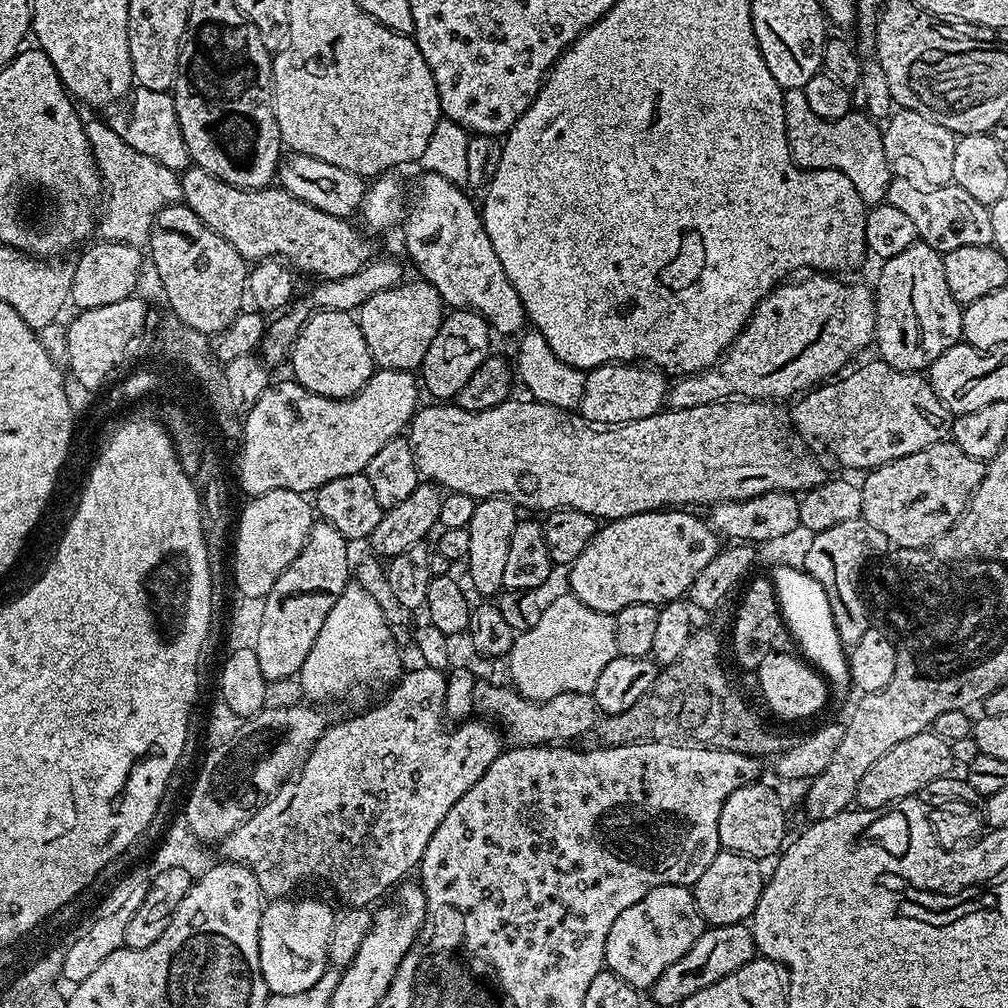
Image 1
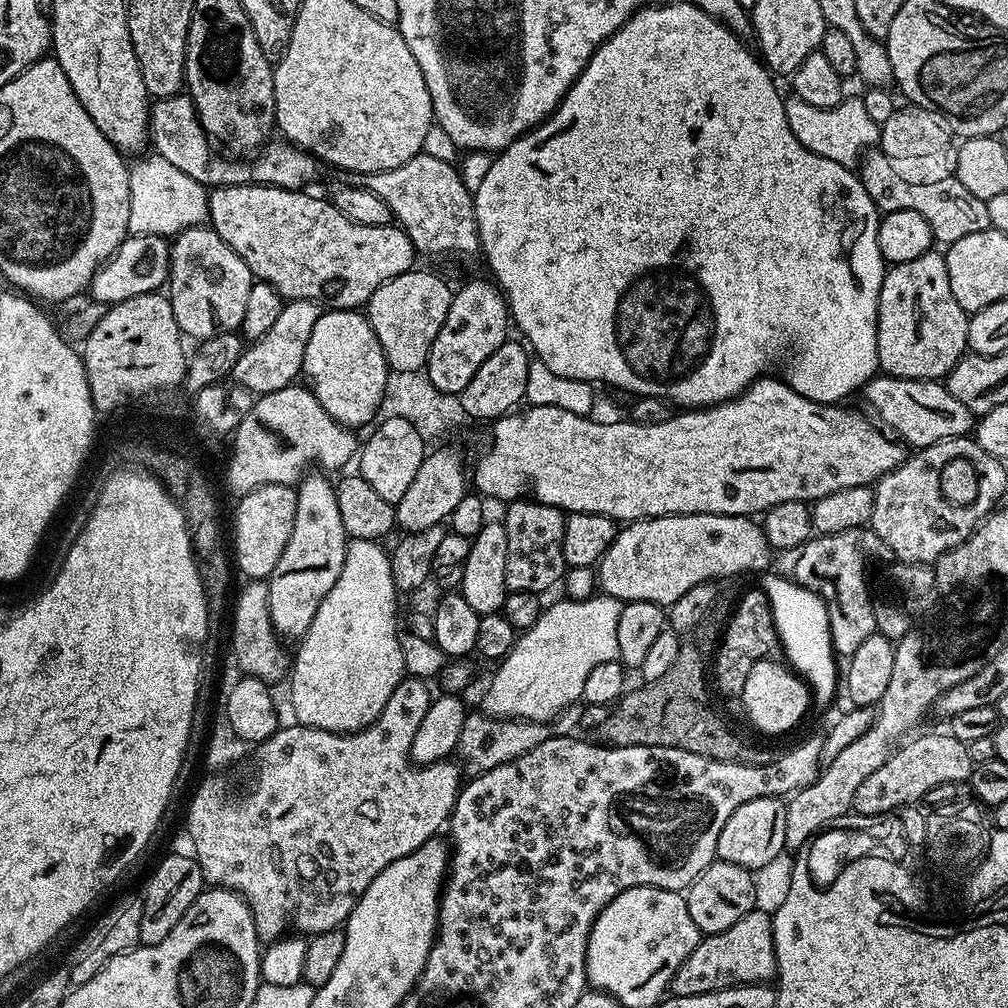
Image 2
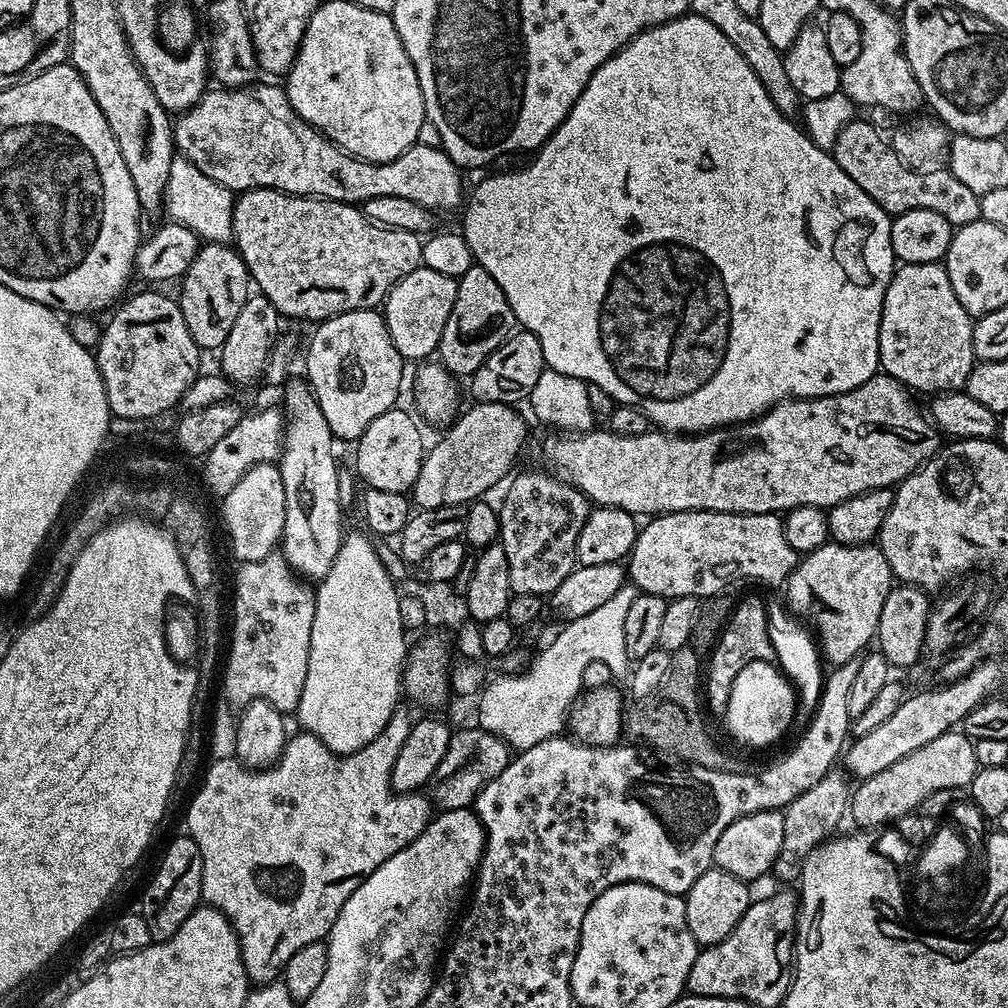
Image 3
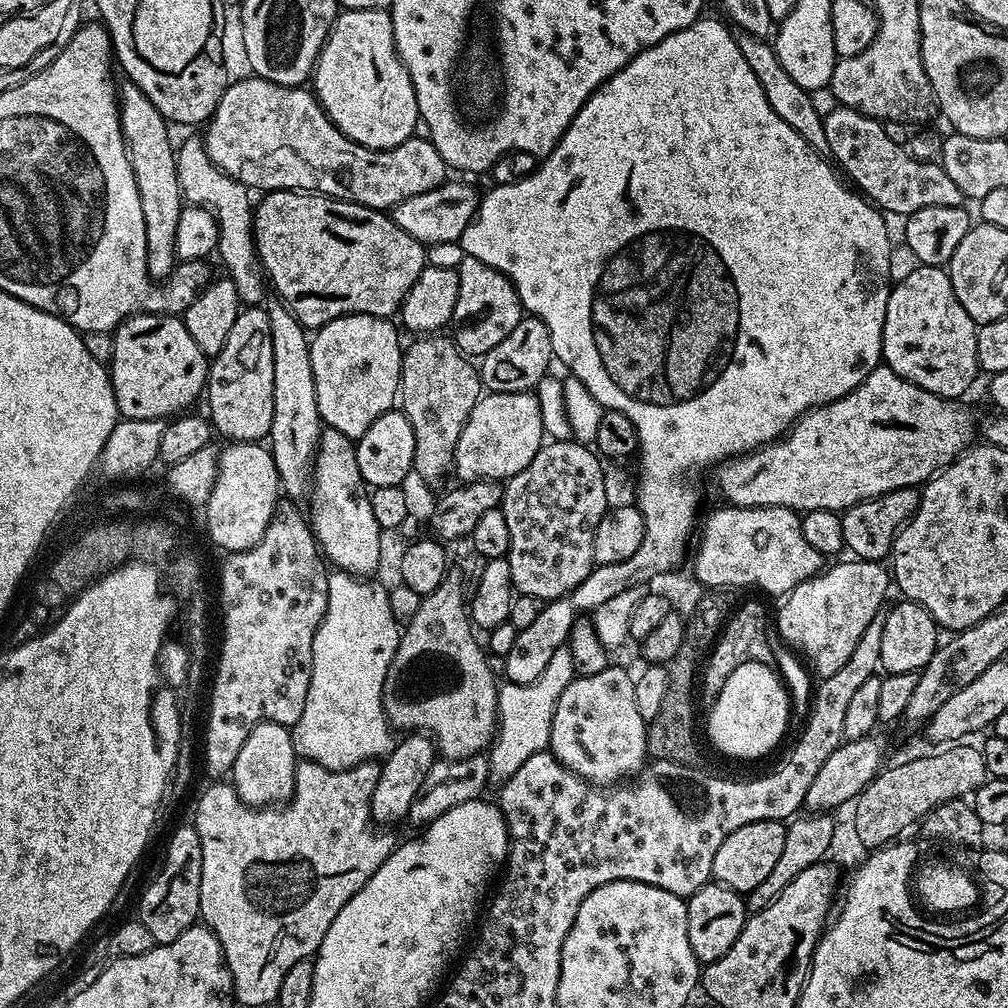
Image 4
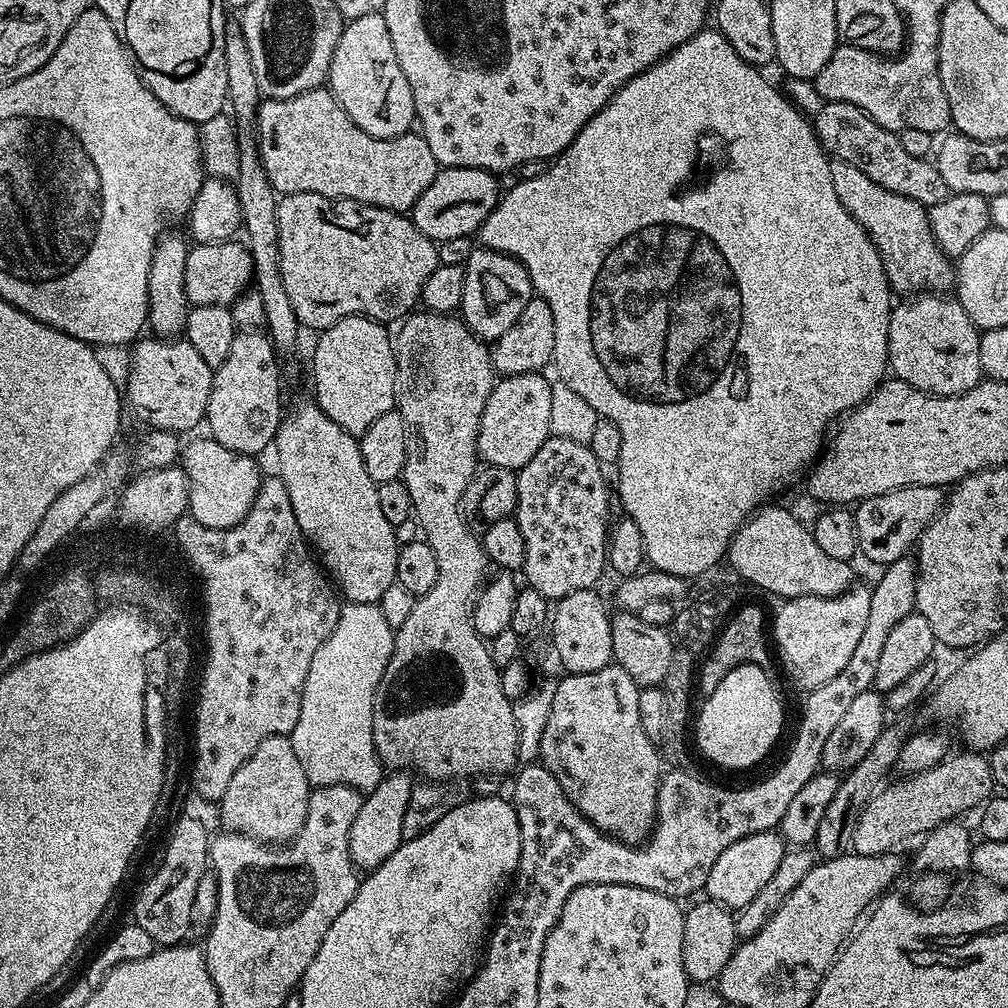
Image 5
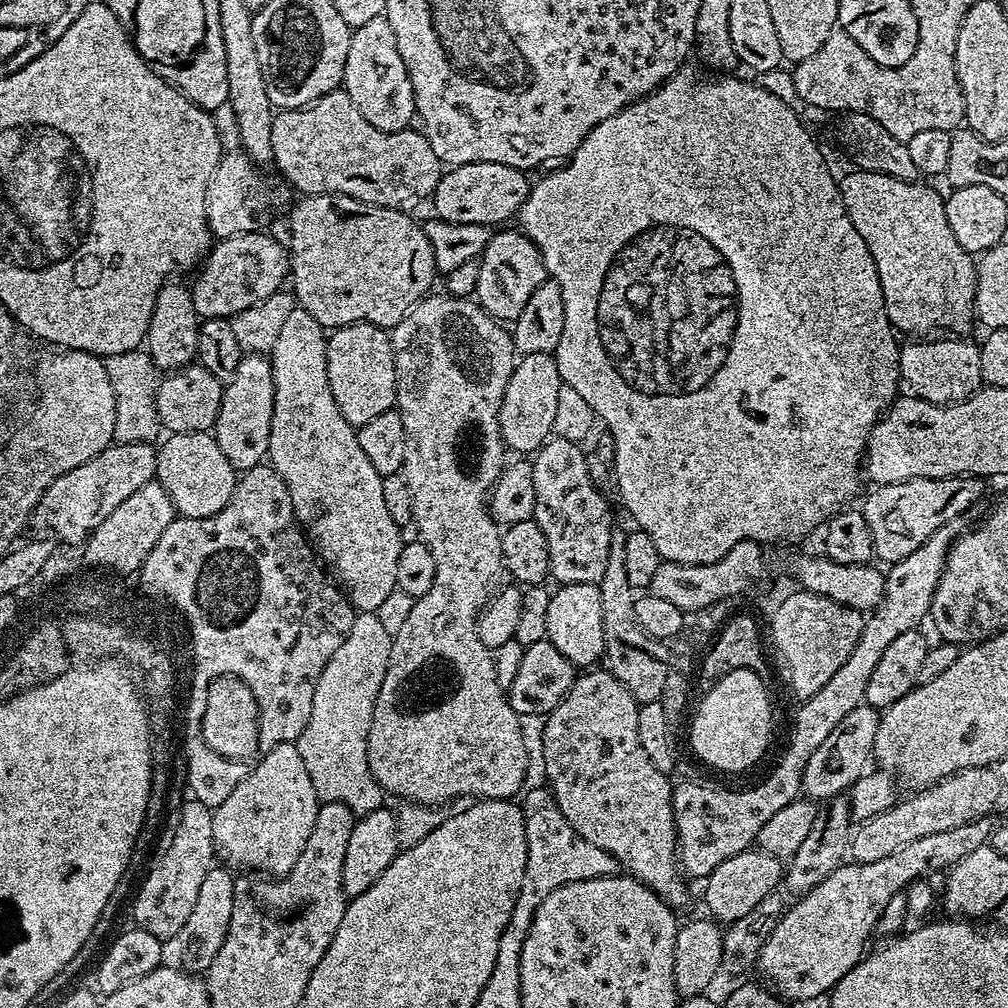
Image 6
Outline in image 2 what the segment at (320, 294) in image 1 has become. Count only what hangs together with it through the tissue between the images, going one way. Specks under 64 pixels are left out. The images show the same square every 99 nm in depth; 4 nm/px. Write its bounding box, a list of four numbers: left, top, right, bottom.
[229,300,321,396]

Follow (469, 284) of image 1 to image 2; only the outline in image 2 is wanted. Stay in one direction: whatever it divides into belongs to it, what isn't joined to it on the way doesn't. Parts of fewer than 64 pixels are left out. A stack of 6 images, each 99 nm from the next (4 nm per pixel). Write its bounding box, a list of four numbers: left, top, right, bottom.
[363,154,480,257]

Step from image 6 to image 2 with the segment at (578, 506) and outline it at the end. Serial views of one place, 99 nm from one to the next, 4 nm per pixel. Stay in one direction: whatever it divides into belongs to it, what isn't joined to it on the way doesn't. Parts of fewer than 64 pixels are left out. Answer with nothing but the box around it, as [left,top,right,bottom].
[502,498,566,594]

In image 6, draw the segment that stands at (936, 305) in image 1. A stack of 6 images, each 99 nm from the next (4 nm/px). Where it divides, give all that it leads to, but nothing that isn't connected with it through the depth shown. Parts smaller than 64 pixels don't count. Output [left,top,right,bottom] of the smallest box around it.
[900,338,982,404]

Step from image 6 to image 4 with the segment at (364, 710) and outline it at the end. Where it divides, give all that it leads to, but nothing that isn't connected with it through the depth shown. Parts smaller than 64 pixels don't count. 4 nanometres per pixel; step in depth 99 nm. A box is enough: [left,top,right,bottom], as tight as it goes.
[290,570,402,770]

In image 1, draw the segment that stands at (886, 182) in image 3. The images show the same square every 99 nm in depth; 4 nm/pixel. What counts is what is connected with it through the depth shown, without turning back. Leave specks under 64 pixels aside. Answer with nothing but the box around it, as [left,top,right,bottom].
[887,178,994,253]

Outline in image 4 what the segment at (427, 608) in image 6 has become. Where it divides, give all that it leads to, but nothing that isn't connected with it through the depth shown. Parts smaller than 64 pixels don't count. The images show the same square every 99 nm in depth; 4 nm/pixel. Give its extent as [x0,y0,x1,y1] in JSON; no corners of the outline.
[384,334,498,760]

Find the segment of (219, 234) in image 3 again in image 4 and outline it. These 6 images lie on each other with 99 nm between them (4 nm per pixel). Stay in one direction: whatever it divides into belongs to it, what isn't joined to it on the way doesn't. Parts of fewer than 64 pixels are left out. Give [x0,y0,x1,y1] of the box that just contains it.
[176,135,266,305]

